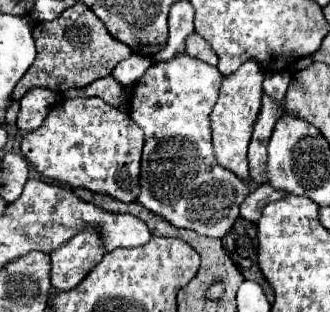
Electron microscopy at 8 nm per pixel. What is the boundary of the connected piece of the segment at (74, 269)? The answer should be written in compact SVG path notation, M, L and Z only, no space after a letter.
M90 229L72 237L66 245L56 249L52 257L52 287L60 291L74 289L86 273L102 259L102 243Z

